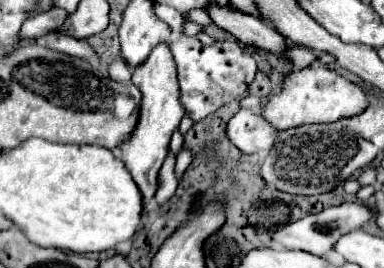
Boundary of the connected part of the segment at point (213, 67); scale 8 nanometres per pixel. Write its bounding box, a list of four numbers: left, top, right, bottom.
[169,37,257,123]

